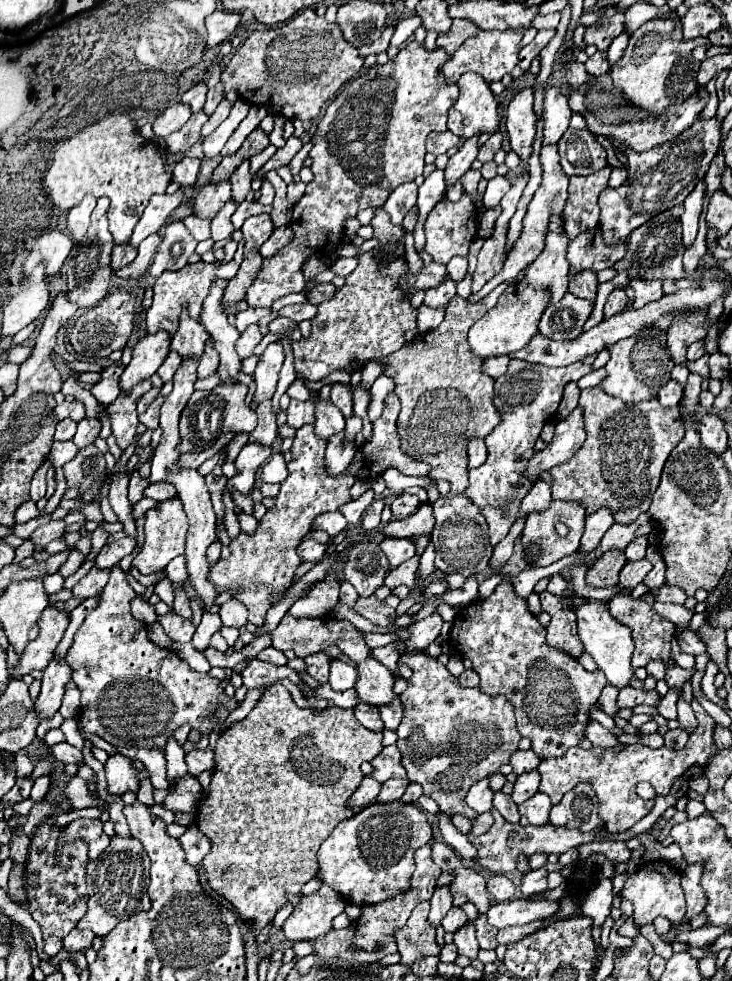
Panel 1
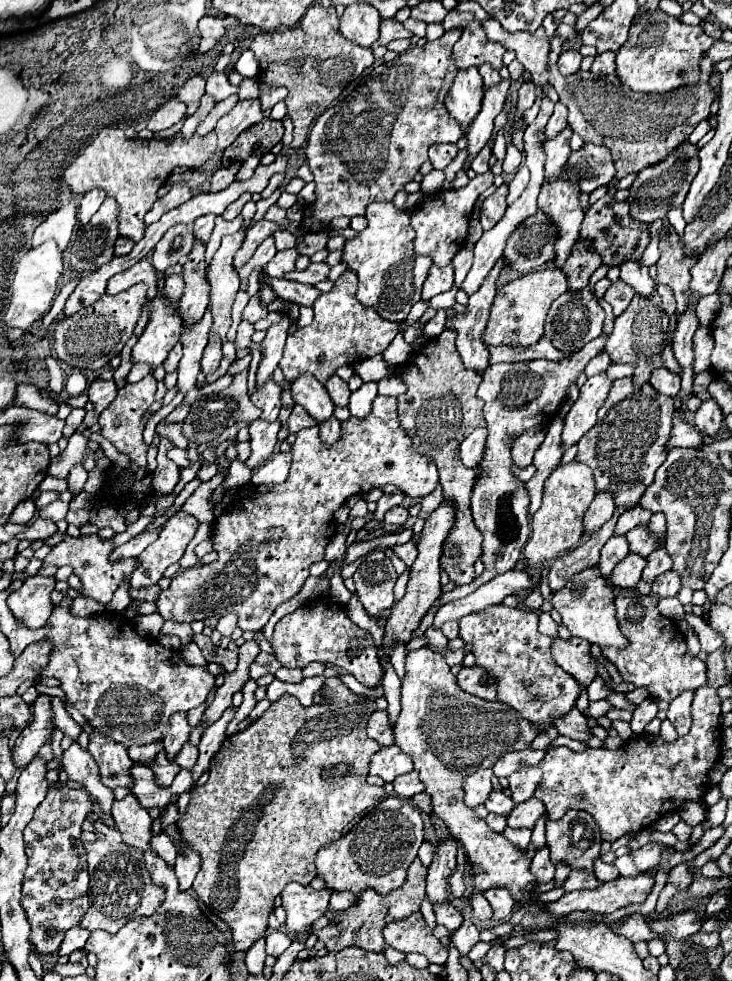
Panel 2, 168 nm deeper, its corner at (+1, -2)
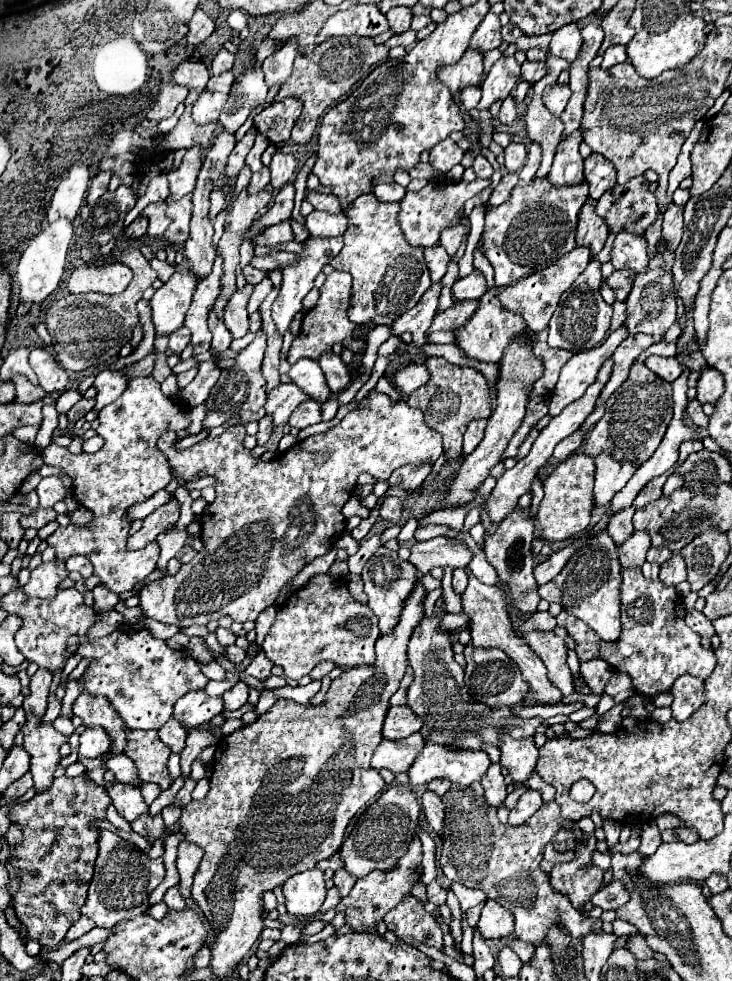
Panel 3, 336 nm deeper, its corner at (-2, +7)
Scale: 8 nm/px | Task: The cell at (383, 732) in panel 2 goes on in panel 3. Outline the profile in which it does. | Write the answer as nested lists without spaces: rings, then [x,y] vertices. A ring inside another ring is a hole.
[[[391,706],[383,724],[383,736],[387,740],[399,740],[415,734],[423,728],[423,718],[419,718],[409,706]]]

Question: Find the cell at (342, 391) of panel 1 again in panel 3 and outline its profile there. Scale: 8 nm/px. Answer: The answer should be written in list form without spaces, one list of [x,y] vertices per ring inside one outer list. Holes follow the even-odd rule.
[[[325,352],[325,354],[319,358],[319,366],[321,366],[321,370],[323,370],[323,376],[325,376],[325,380],[327,380],[329,388],[331,388],[331,392],[337,394],[337,392],[341,392],[341,390],[345,390],[345,388],[349,386],[351,374],[347,372],[343,360],[341,360],[337,354]]]

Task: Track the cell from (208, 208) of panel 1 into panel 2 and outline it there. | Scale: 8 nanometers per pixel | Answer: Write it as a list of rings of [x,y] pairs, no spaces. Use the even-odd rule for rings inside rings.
[[[230,165],[230,167],[218,169],[218,171],[214,173],[214,177],[210,179],[210,191],[212,191],[212,193],[218,193],[218,191],[226,189],[226,187],[234,181],[234,175],[236,175],[238,169],[240,169],[240,165]]]

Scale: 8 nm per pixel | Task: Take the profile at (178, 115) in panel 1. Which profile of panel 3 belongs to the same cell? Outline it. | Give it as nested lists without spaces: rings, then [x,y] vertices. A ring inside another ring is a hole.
[[[175,82],[161,84],[159,94],[157,94],[157,100],[153,102],[151,110],[147,112],[147,118],[149,120],[163,120],[163,118],[173,116],[175,108],[187,98],[187,92],[189,90],[185,86],[179,86]]]

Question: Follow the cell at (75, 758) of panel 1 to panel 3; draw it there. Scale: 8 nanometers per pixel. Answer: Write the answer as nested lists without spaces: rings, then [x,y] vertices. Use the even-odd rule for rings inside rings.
[[[87,728],[81,734],[79,744],[79,758],[97,758],[111,750],[111,736],[105,732],[105,728]]]

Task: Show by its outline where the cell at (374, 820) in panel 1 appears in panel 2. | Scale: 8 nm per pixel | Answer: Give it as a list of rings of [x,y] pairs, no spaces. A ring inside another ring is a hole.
[[[386,797],[374,809],[370,809],[344,837],[324,845],[316,853],[316,871],[318,877],[326,883],[326,887],[332,891],[350,891],[358,897],[366,889],[374,889],[378,895],[388,895],[406,881],[408,867],[412,859],[418,855],[418,847],[422,845],[422,841],[424,841],[424,823],[420,811],[406,799]]]

